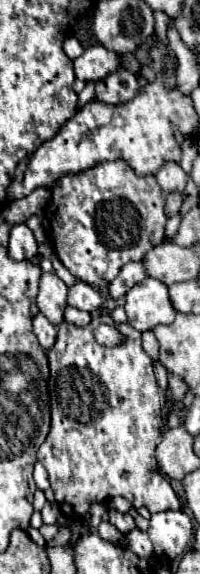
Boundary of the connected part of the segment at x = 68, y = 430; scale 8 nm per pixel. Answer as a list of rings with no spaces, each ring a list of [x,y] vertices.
[[[99,314],[97,326],[99,324],[115,326],[123,334],[121,344],[111,348],[101,346],[93,336],[95,324],[79,328],[63,322],[59,326],[55,346],[47,352],[51,366],[51,430],[37,450],[37,460],[45,466],[55,500],[69,522],[85,520],[91,504],[105,504],[115,496],[123,496],[133,508],[145,506],[151,514],[179,510],[181,502],[169,480],[159,472],[159,464],[155,460],[155,448],[161,442],[161,424],[165,420],[165,392],[157,384],[153,360],[141,348],[141,332],[131,324],[115,324],[109,314]]]

